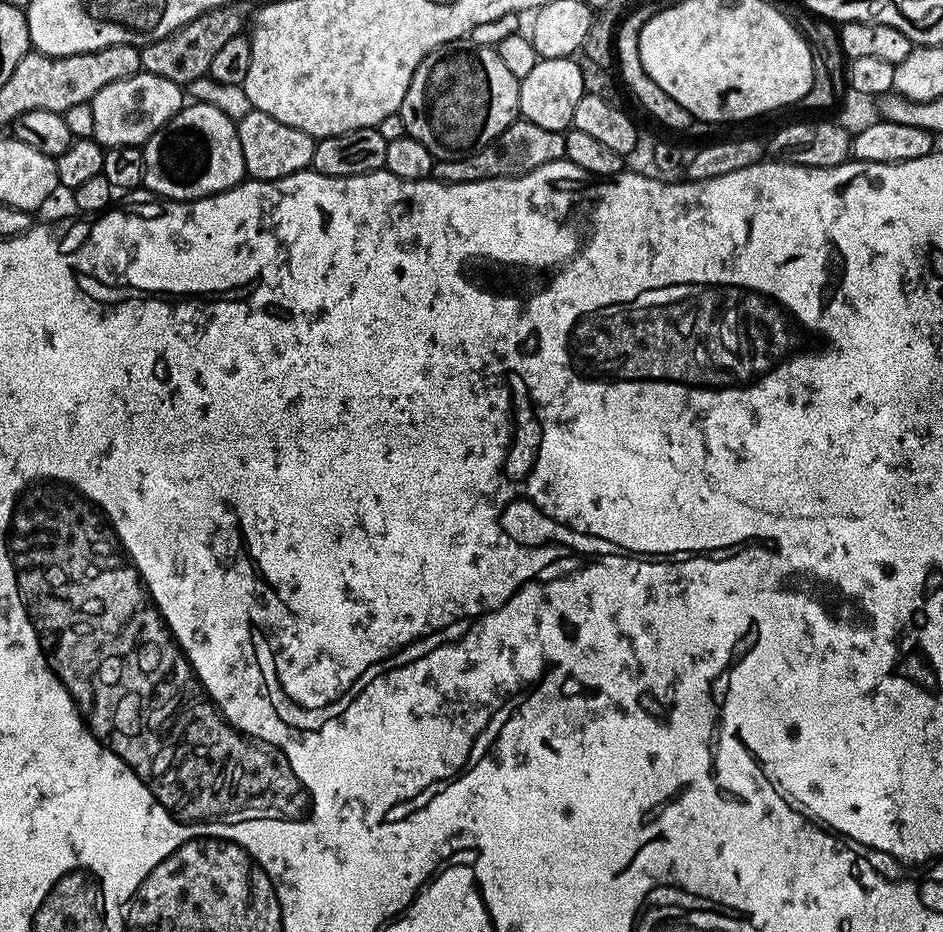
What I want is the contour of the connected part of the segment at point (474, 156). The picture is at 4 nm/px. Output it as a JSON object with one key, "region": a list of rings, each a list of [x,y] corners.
{"region":[[[518,118],[496,140],[491,140],[484,148],[472,152],[468,156],[459,156],[456,160],[437,159],[432,165],[431,179],[441,180],[444,184],[461,184],[462,182],[478,182],[486,178],[502,178],[503,176],[521,176],[530,170],[538,170],[538,166],[546,166],[546,162],[565,159],[566,142],[563,132],[542,130],[542,126],[534,126],[534,122]]]}

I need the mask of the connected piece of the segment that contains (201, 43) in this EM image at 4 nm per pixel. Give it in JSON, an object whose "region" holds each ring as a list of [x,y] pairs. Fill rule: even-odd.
{"region":[[[224,4],[221,8],[212,8],[201,16],[193,15],[186,26],[171,32],[158,42],[150,42],[140,48],[141,69],[150,74],[158,74],[158,78],[170,78],[170,82],[181,86],[190,86],[195,80],[203,80],[208,76],[210,62],[222,51],[222,46],[230,42],[230,38],[241,35],[250,20],[250,8],[244,4]]]}

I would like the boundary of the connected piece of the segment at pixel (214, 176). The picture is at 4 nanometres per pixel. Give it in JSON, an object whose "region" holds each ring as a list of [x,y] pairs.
{"region":[[[199,102],[185,103],[166,126],[143,144],[144,182],[151,195],[165,200],[197,200],[230,190],[245,179],[236,121],[222,110]]]}

